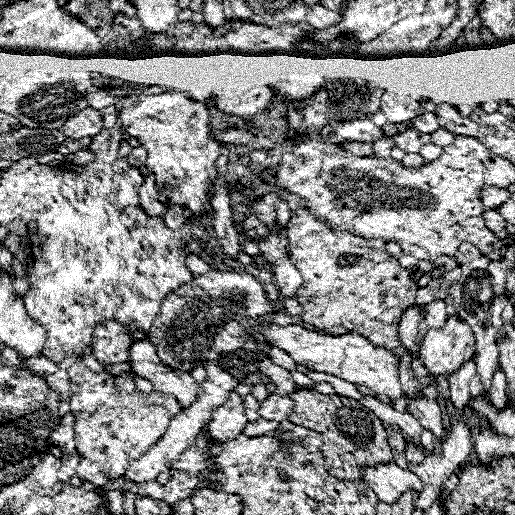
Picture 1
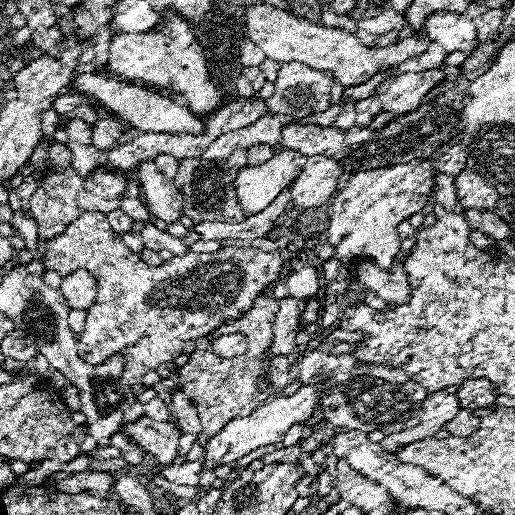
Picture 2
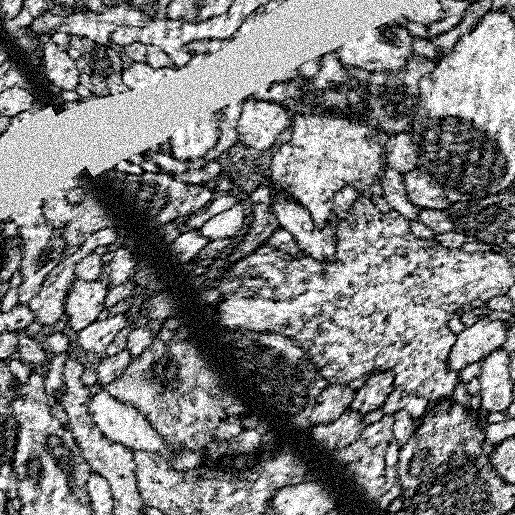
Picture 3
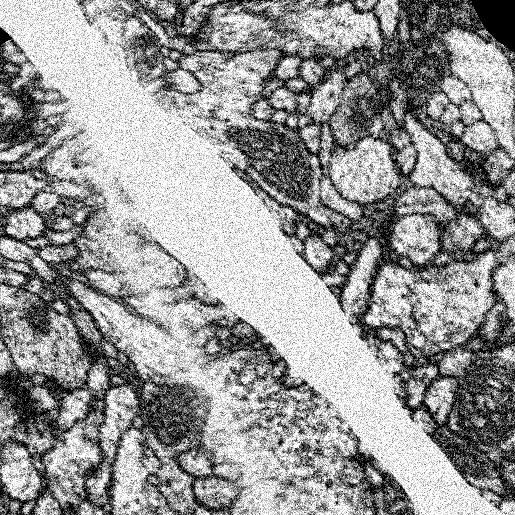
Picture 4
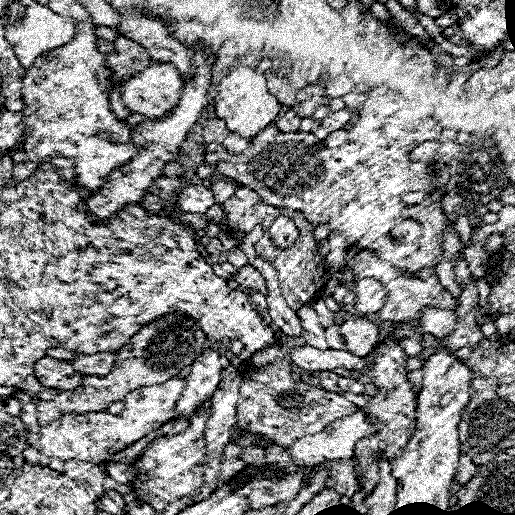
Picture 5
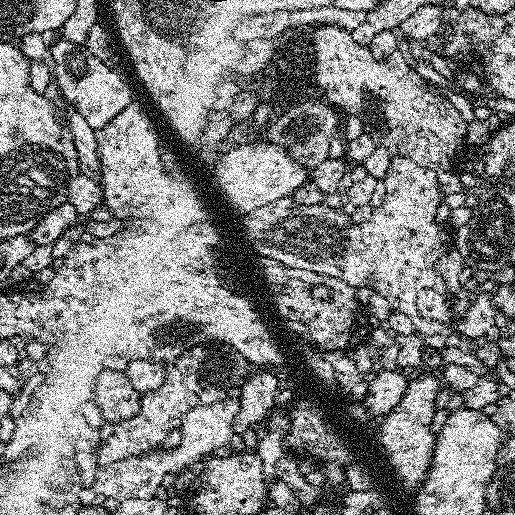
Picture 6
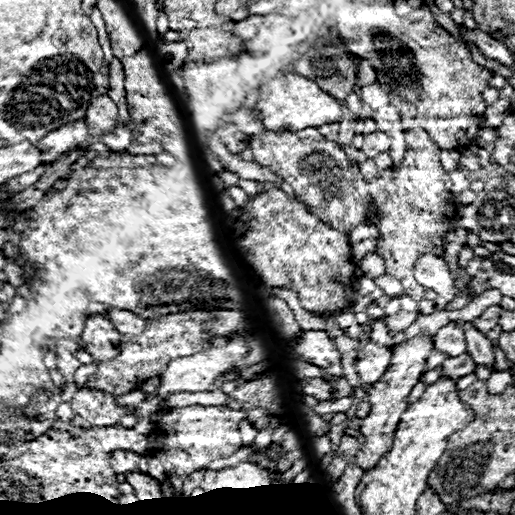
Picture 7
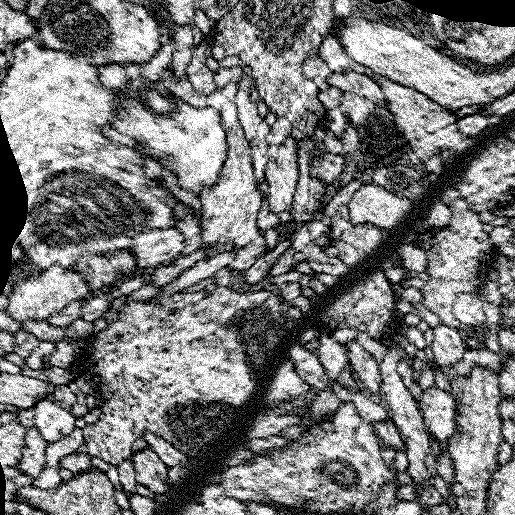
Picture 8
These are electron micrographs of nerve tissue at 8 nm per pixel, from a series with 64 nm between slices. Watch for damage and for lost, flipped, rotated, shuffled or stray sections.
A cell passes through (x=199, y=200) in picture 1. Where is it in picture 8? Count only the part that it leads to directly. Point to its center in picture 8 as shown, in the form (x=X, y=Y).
(x=233, y=209)

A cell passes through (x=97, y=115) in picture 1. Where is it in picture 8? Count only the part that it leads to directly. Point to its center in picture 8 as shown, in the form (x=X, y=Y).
(x=100, y=271)

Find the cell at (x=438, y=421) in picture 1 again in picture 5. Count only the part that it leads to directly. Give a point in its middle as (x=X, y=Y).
(x=311, y=358)

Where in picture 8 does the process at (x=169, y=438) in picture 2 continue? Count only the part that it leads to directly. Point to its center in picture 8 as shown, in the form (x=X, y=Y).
(x=438, y=411)

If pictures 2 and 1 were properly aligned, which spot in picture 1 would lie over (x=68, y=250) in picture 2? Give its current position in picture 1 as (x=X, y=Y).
(x=491, y=164)

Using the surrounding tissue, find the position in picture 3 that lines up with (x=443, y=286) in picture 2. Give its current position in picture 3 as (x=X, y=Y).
(x=373, y=262)

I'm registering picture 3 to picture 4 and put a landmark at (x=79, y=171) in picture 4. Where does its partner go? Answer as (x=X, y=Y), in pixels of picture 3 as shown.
(x=87, y=226)

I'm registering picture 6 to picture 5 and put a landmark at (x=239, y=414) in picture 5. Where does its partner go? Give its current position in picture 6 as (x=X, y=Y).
(x=299, y=435)

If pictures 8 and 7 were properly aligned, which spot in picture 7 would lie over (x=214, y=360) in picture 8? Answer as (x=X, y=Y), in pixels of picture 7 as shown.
(x=197, y=220)

